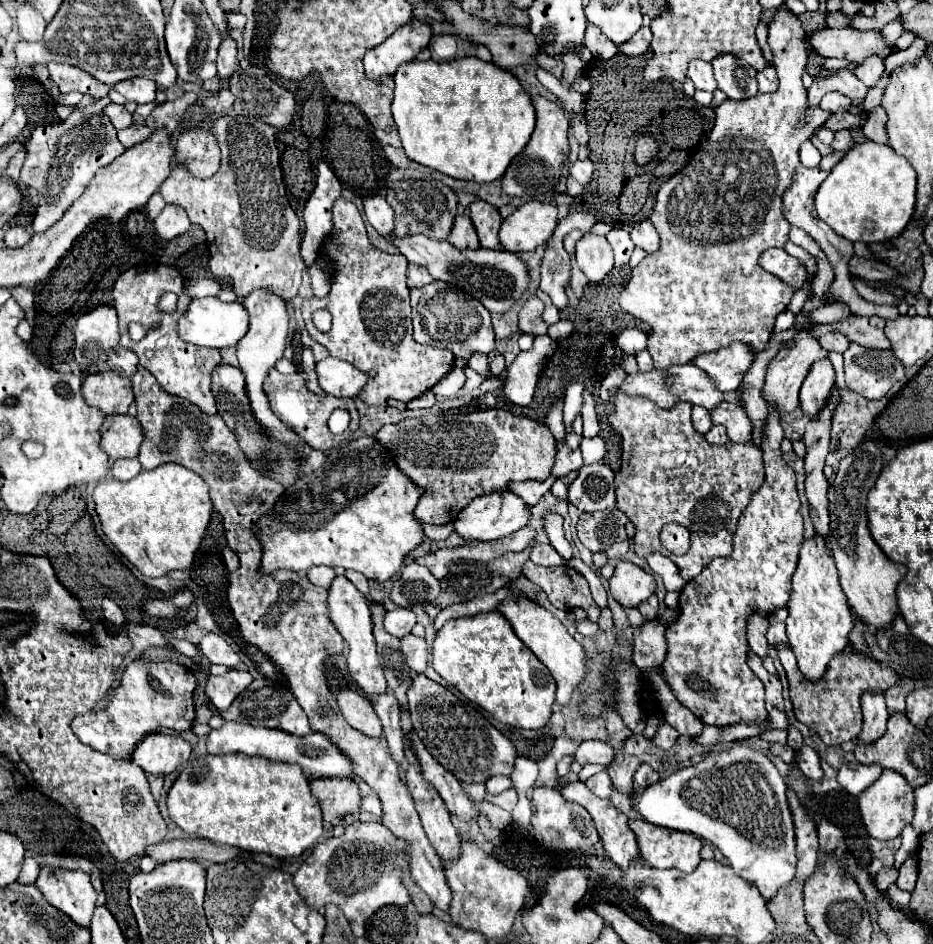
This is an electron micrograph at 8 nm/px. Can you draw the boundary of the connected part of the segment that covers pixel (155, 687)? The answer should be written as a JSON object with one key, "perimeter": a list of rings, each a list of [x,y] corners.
{"perimeter":[[[142,663],[140,669],[124,669],[114,697],[104,711],[84,713],[72,719],[72,731],[76,737],[114,759],[130,759],[136,745],[152,733],[172,729],[176,733],[188,731],[194,725],[194,693],[196,677],[180,663]]]}

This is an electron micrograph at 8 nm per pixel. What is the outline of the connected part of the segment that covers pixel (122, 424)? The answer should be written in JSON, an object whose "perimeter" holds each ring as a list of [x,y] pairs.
{"perimeter":[[[108,415],[102,427],[102,449],[110,459],[136,457],[144,441],[142,425],[130,415]]]}

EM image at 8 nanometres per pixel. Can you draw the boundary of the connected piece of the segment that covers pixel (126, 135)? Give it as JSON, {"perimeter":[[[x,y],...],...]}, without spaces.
{"perimeter":[[[132,125],[132,127],[124,129],[124,131],[118,131],[118,139],[120,139],[120,143],[122,143],[126,149],[132,147],[132,145],[142,143],[142,141],[148,139],[150,135],[152,135],[152,129],[146,127],[146,125]]]}

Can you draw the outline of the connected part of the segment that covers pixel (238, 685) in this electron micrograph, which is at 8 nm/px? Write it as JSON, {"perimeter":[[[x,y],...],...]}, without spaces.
{"perimeter":[[[230,669],[222,677],[210,675],[208,681],[206,681],[206,689],[204,691],[210,697],[210,701],[216,705],[216,709],[224,711],[224,709],[228,709],[232,705],[236,695],[240,691],[244,691],[250,683],[252,683],[252,675],[248,671]]]}

